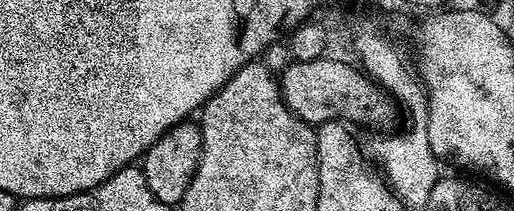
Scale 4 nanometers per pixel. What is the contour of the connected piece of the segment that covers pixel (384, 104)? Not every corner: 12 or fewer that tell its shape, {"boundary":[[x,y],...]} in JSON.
{"boundary":[[331,55],[293,61],[283,102],[312,127],[389,124],[396,102]]}

